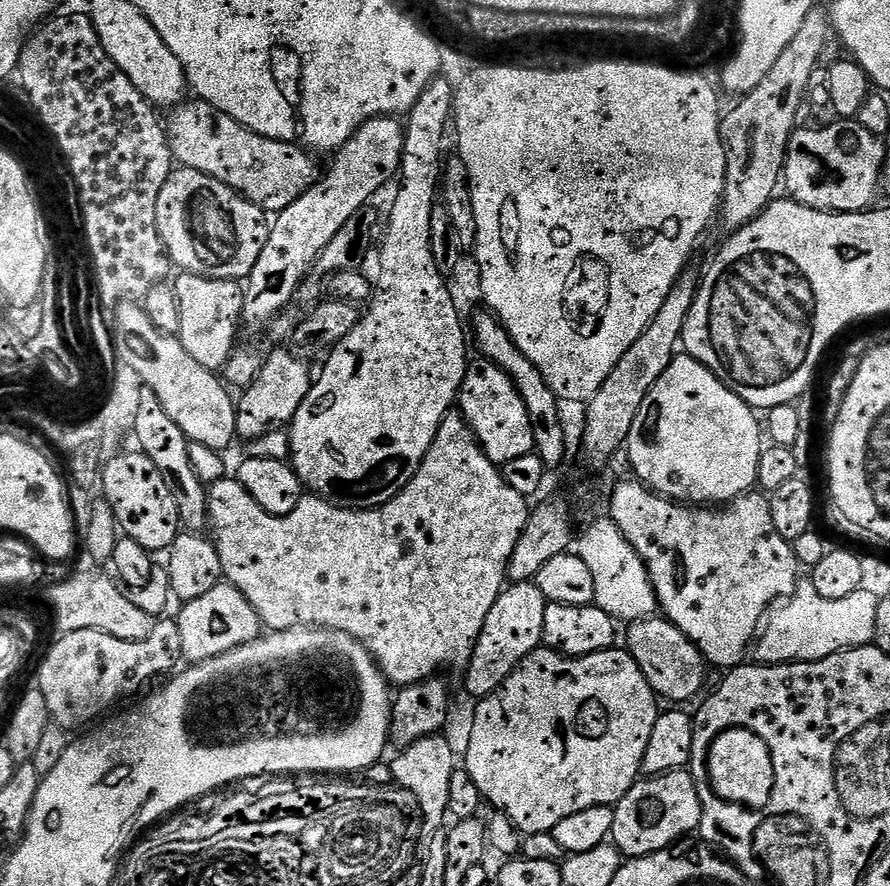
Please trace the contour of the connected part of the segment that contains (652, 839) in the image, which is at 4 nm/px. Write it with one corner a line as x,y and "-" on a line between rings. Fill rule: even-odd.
681,770
640,778
614,805
614,826
610,840
621,857
649,856
683,841
687,832
695,833
701,818
702,806
691,771

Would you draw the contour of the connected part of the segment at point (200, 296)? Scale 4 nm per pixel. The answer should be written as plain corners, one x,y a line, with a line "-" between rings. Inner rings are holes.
185,272
177,275
177,280
174,280
174,287
176,289
176,297
178,298
178,310
182,313
182,330
179,334
179,340
182,346
186,346
186,354
190,354
190,358
194,358
194,362
198,362
198,366
206,366
213,370
223,369
224,365
228,363
233,352
237,351
238,344
236,344
236,335
242,332
242,321
244,318
244,290
243,287
235,280
211,280
205,276
195,276
192,272

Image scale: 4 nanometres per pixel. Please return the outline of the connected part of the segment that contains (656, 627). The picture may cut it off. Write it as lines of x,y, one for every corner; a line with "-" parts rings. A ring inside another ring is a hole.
649,618
646,620
633,620
627,625
628,644
626,650
638,662
646,682
657,697
664,696
668,702
680,702
676,700
692,700
704,688
704,679
710,671
706,658
696,644
678,630
666,618

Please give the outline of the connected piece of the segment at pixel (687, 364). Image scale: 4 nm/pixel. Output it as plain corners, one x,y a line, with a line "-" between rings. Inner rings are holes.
687,354
676,355
670,362
670,366
666,366
666,374
662,374
662,378
658,378
658,382
654,382
650,394
646,394
646,402
642,402
642,410
638,410
638,418
634,418
634,426
630,426
626,453
628,452
628,460
632,463
633,470
636,471
633,472
635,479
647,488
651,488
653,492
659,492
660,495
667,496
669,500
687,502
692,506
716,506
721,502
734,500
738,496
753,491
758,484
756,471
758,470
758,462
762,451
762,443
760,444
762,424
761,421
760,424
756,421
755,415
757,416
757,413
752,405
747,404
738,394
731,392
705,364
700,364
693,356

